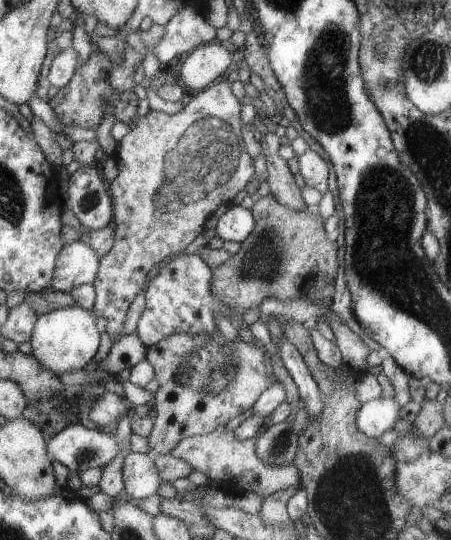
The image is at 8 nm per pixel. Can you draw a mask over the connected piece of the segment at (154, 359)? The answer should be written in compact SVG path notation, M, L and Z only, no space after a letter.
M220 332L214 334L172 334L155 345L147 347L146 360L154 369L154 378L159 388L154 394L156 418L148 435L150 456L170 455L175 446L184 438L204 436L224 426L236 416L246 412L255 405L263 393L276 386L278 379L273 373L272 354L264 345L241 340L229 340Z

